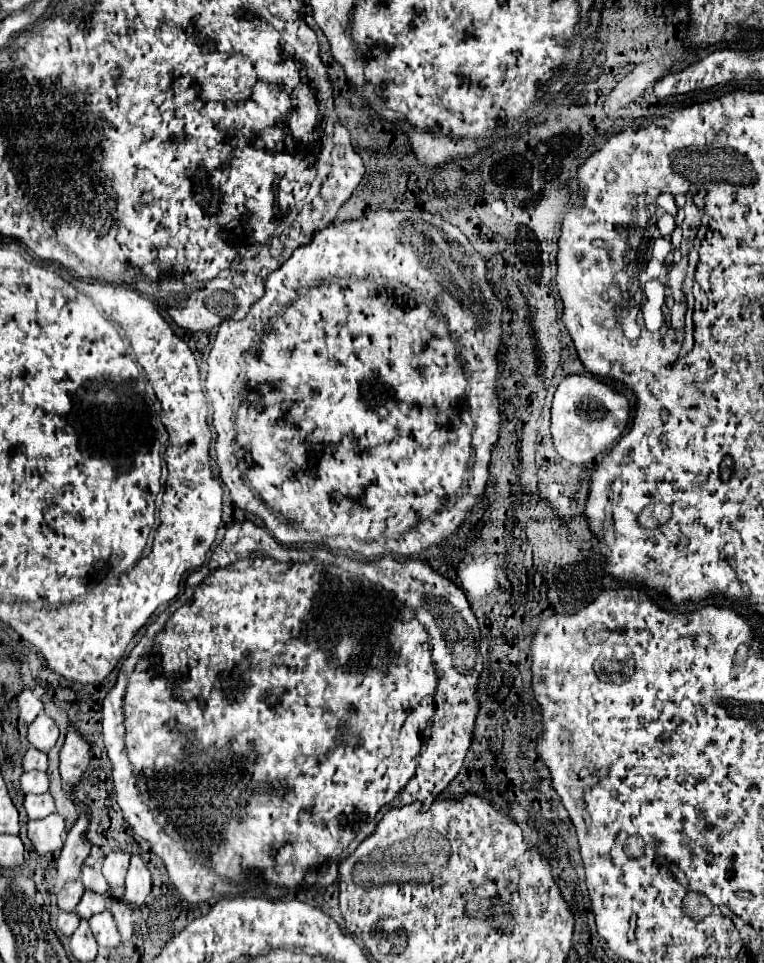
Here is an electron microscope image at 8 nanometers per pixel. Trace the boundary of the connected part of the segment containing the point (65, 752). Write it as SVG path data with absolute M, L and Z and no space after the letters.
M69 727L65 745L61 749L61 765L59 765L61 779L65 783L65 791L71 791L79 785L79 779L83 771L87 769L89 761L91 761L89 743L73 727Z

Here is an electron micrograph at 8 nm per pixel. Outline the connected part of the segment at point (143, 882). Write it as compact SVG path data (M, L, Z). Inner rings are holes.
M133 855L125 881L125 899L129 905L141 907L149 891L151 891L151 875L147 871L147 865L139 855Z

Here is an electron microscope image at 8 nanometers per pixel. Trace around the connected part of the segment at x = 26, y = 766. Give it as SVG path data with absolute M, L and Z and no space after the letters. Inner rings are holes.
M29 747L23 757L23 771L45 771L47 769L47 755L41 751L35 751L35 747Z

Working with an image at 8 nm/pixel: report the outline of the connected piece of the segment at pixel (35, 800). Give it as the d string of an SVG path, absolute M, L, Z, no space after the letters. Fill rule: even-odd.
M51 793L43 795L25 795L25 811L29 819L43 819L55 811L55 803Z

